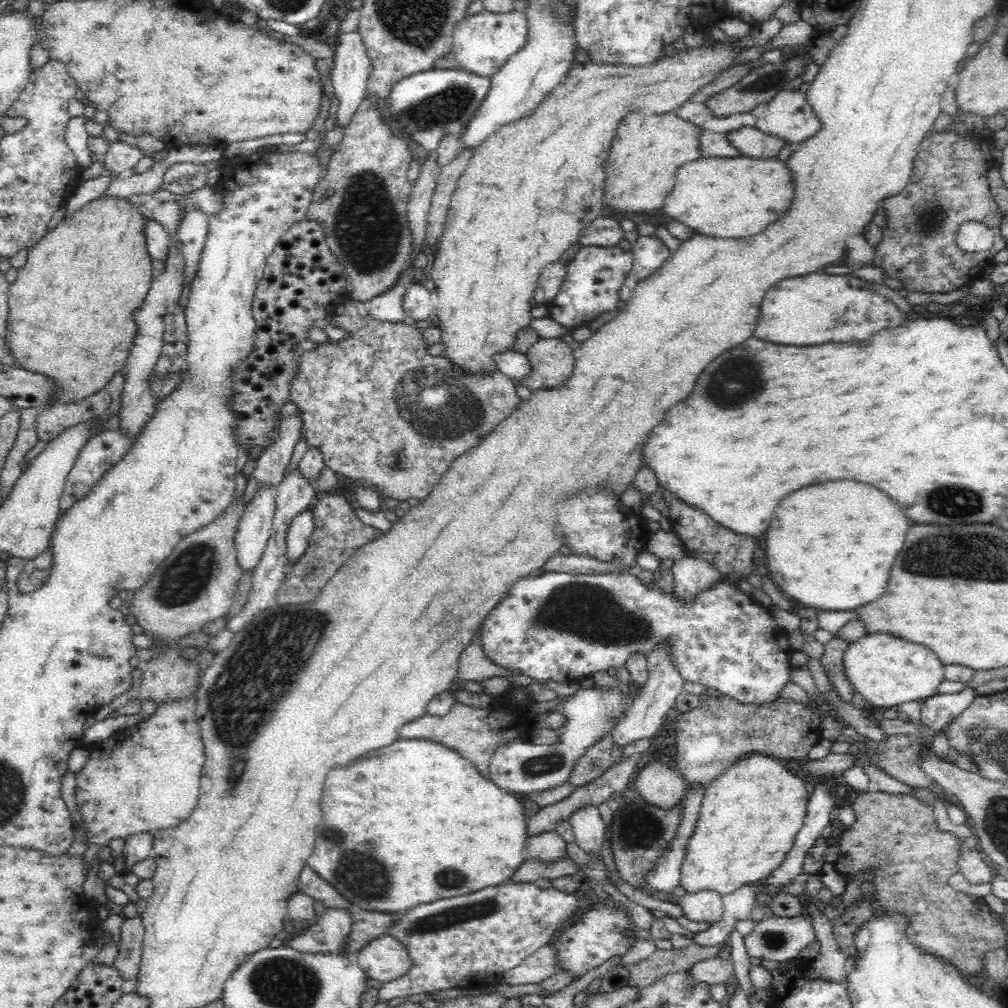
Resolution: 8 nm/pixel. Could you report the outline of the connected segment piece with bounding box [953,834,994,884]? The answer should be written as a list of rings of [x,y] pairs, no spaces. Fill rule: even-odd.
[[[953,835],[953,838],[959,842],[960,850],[958,850],[957,863],[959,872],[963,875],[965,880],[970,884],[984,884],[984,882],[991,882],[993,879],[993,867],[986,859],[986,856],[981,851],[976,849],[968,850],[962,845],[964,839]]]

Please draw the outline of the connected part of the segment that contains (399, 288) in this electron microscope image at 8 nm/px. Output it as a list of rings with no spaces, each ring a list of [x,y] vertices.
[[[404,273],[403,277],[400,277],[390,290],[365,303],[368,315],[380,322],[397,323],[403,321],[406,318],[406,313],[402,309],[402,296],[404,296],[407,286],[412,282],[412,273]]]

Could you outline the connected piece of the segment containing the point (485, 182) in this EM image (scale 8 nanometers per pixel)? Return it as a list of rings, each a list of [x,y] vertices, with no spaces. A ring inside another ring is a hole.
[[[716,42],[716,46],[704,46],[687,48],[679,51],[672,56],[664,55],[660,62],[652,64],[652,66],[600,66],[600,64],[576,63],[571,67],[568,75],[565,76],[563,82],[554,86],[553,90],[545,96],[544,101],[534,110],[532,114],[525,115],[524,118],[518,118],[508,122],[499,130],[485,139],[485,142],[477,146],[473,150],[472,160],[466,168],[466,172],[460,176],[458,180],[458,188],[452,194],[452,204],[448,210],[448,218],[444,222],[444,234],[440,238],[438,250],[434,248],[434,264],[430,270],[430,278],[436,284],[434,295],[434,307],[432,318],[438,318],[438,328],[442,332],[442,339],[438,343],[444,346],[444,358],[456,365],[456,368],[464,370],[464,373],[470,373],[472,376],[487,377],[498,371],[495,363],[496,356],[500,353],[506,353],[512,350],[512,346],[516,346],[516,337],[519,330],[527,327],[532,322],[532,298],[539,281],[540,273],[546,264],[559,261],[562,254],[574,244],[579,242],[578,236],[582,232],[582,228],[586,224],[590,224],[594,218],[600,216],[602,210],[602,188],[604,188],[604,174],[598,174],[604,170],[604,162],[608,158],[610,152],[610,142],[614,138],[616,128],[620,121],[632,111],[654,112],[656,114],[666,114],[666,112],[674,112],[678,107],[687,101],[691,101],[692,96],[698,93],[703,86],[712,83],[723,71],[734,65],[735,57],[744,48],[734,47],[731,43]]]

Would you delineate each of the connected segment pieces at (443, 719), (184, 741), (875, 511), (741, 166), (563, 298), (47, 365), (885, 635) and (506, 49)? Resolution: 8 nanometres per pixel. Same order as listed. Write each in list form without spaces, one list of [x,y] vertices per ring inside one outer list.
[[[509,691],[496,698],[496,701],[487,708],[474,708],[474,706],[454,702],[448,714],[443,716],[425,712],[420,718],[401,726],[398,736],[400,739],[424,739],[447,746],[462,758],[469,760],[480,774],[488,779],[490,759],[496,749],[510,741],[529,742],[528,738],[536,728],[536,715],[526,711],[526,708],[534,703],[534,699],[530,697],[529,701],[522,701],[509,696],[508,693]]]
[[[196,696],[190,697],[181,703],[164,703],[161,704],[155,712],[155,715],[144,721],[143,723],[136,723],[122,729],[120,733],[109,736],[107,739],[99,743],[90,743],[85,745],[89,751],[89,757],[80,771],[75,773],[75,804],[79,808],[83,825],[88,830],[86,833],[89,846],[91,844],[99,845],[99,847],[107,846],[108,842],[114,838],[128,838],[130,834],[138,834],[138,832],[151,832],[166,830],[166,828],[179,826],[184,822],[184,818],[194,810],[196,805],[199,788],[200,788],[200,772],[204,764],[204,746],[202,746],[202,737],[200,737],[200,727],[196,724],[196,715],[194,715],[194,708],[196,708]]]
[[[824,482],[786,496],[766,534],[768,575],[786,596],[816,611],[856,610],[886,590],[908,520],[884,492],[862,482]]]
[[[700,158],[682,165],[675,180],[674,190],[664,200],[664,212],[709,237],[754,236],[784,216],[794,198],[791,170],[776,158]]]
[[[581,247],[574,260],[566,265],[565,281],[558,294],[548,302],[549,314],[568,330],[587,326],[602,312],[610,312],[618,307],[619,290],[633,267],[633,253],[618,247]]]
[[[105,193],[101,198],[94,199],[93,202],[81,207],[80,210],[74,211],[72,215],[63,218],[53,230],[46,233],[28,251],[27,261],[23,267],[17,270],[17,277],[9,285],[8,322],[11,333],[9,334],[8,347],[12,347],[12,356],[17,362],[15,366],[36,371],[38,374],[46,374],[48,378],[55,378],[55,382],[59,383],[59,390],[62,390],[56,402],[78,402],[78,400],[82,400],[91,394],[96,394],[96,392],[104,389],[104,386],[112,380],[114,375],[125,366],[127,356],[134,344],[135,334],[139,329],[136,326],[135,314],[139,312],[139,308],[143,305],[154,276],[152,274],[152,257],[147,249],[146,228],[147,222],[150,220],[152,218],[146,218],[138,206],[130,204],[128,198],[118,198]]]
[[[889,632],[867,634],[860,640],[850,643],[846,652],[843,654],[843,665],[848,681],[852,684],[855,691],[858,691],[865,698],[869,708],[895,708],[904,702],[914,702],[935,696],[938,694],[939,686],[945,680],[943,671],[944,664],[936,658],[932,650],[918,642],[910,642],[906,638]]]
[[[484,9],[479,13],[468,16],[455,24],[453,30],[453,49],[459,68],[484,78],[491,78],[496,72],[500,72],[502,66],[516,54],[527,39],[527,18],[525,13],[512,11],[506,14],[498,14]]]

